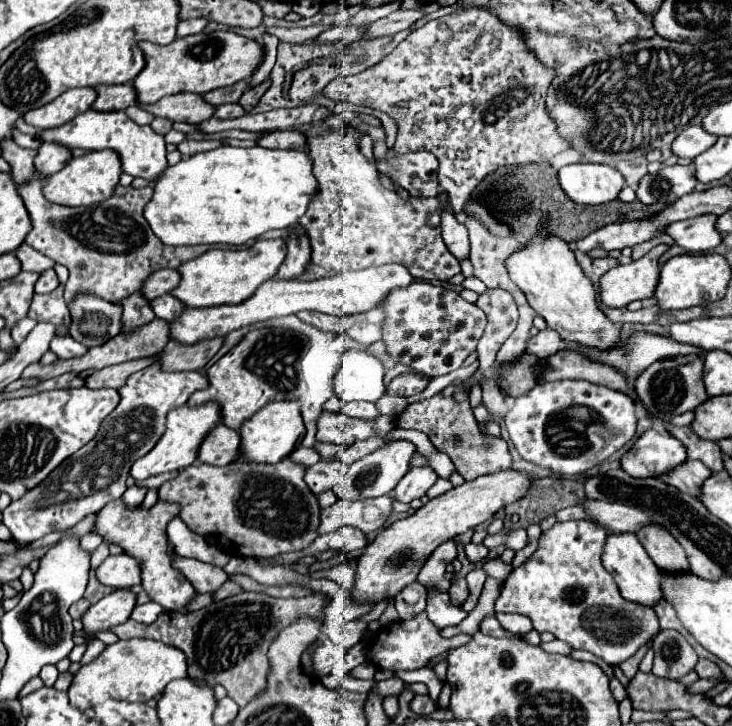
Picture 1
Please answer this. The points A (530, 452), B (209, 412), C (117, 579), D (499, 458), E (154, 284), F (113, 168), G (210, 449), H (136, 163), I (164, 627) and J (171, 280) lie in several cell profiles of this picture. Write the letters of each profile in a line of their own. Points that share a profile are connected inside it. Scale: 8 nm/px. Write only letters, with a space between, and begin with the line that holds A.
A
B
C
D
E J
F
G
H
I

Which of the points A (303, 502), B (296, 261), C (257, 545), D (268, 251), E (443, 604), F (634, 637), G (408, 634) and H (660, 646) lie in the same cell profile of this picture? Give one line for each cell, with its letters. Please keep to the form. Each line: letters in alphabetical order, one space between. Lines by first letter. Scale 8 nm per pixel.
A C
B
D
E
F
G
H

